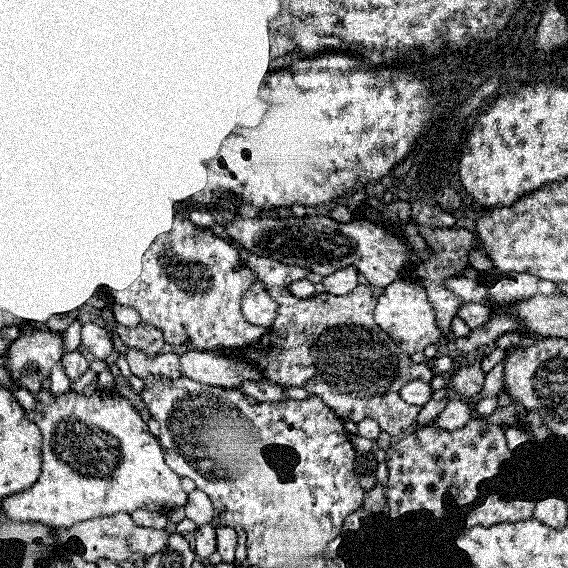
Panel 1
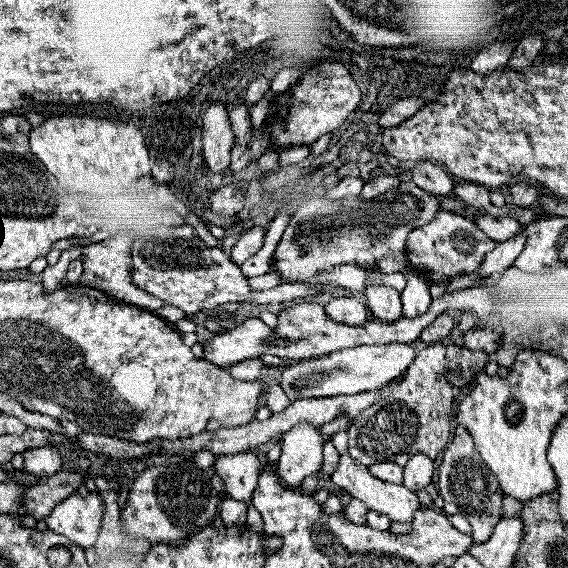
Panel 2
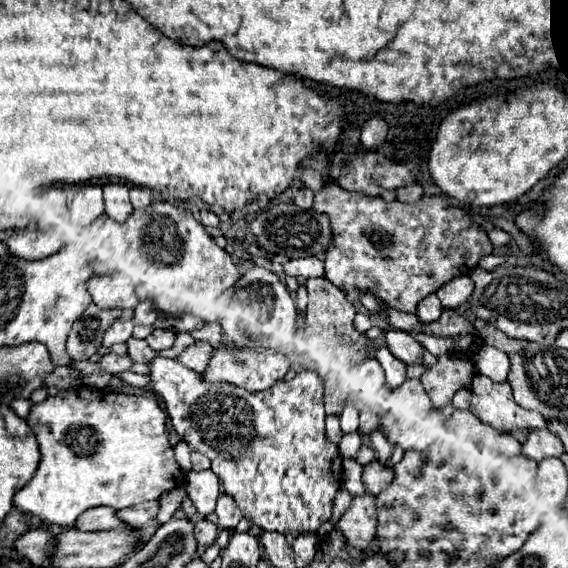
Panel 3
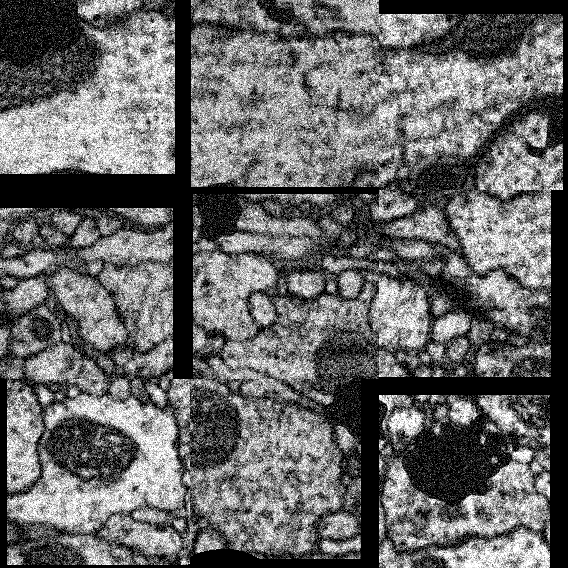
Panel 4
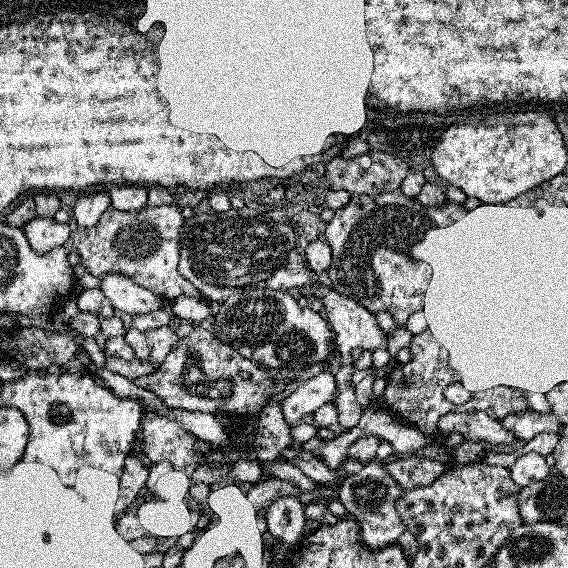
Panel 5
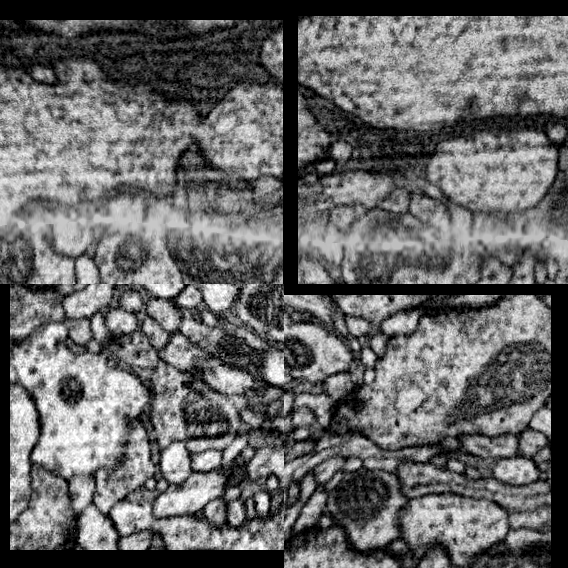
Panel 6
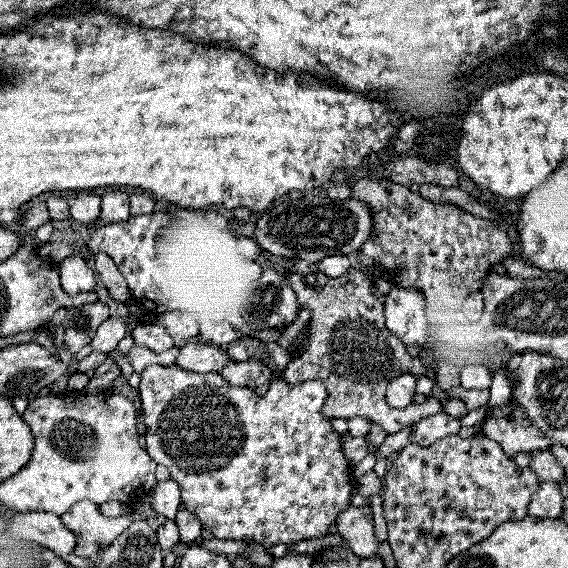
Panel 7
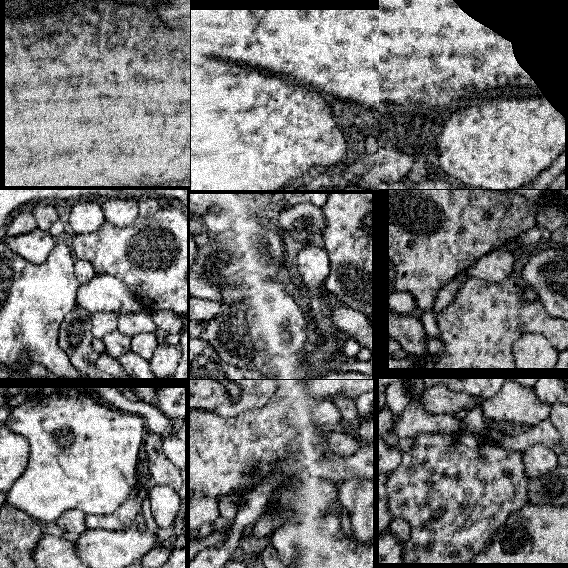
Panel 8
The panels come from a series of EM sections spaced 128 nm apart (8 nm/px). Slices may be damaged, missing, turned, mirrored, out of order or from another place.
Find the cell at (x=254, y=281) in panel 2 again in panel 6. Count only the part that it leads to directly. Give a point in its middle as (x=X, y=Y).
(x=357, y=327)

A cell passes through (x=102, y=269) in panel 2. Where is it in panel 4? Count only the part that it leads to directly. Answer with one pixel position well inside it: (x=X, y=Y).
(x=445, y=329)

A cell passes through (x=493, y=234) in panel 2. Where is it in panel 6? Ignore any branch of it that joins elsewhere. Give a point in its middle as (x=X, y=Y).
(x=69, y=239)

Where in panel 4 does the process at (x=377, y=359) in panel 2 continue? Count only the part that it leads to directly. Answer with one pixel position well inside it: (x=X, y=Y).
(x=407, y=425)

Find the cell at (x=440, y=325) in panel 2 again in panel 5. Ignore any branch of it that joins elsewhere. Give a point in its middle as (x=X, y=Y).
(x=162, y=341)

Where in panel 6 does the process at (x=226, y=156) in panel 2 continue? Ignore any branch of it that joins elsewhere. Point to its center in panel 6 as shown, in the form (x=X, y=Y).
(x=341, y=151)

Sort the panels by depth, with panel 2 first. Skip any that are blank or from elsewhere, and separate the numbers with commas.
2, 6, 5, 8, 3, 7, 1, 4

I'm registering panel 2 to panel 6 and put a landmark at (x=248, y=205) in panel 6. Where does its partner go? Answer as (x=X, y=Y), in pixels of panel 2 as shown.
(x=292, y=187)

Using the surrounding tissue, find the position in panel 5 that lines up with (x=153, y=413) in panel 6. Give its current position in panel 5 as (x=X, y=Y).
(x=135, y=428)

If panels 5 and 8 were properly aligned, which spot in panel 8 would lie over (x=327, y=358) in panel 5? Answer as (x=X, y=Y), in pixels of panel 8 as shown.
(x=318, y=354)

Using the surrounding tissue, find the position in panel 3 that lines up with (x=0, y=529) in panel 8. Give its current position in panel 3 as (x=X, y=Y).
(x=11, y=529)

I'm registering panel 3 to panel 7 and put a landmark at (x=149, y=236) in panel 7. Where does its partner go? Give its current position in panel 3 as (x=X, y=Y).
(x=145, y=236)

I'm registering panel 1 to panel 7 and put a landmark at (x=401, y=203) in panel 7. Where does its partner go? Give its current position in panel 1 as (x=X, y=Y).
(x=397, y=222)

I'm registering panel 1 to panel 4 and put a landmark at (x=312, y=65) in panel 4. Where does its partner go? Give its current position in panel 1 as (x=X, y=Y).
(x=310, y=72)

